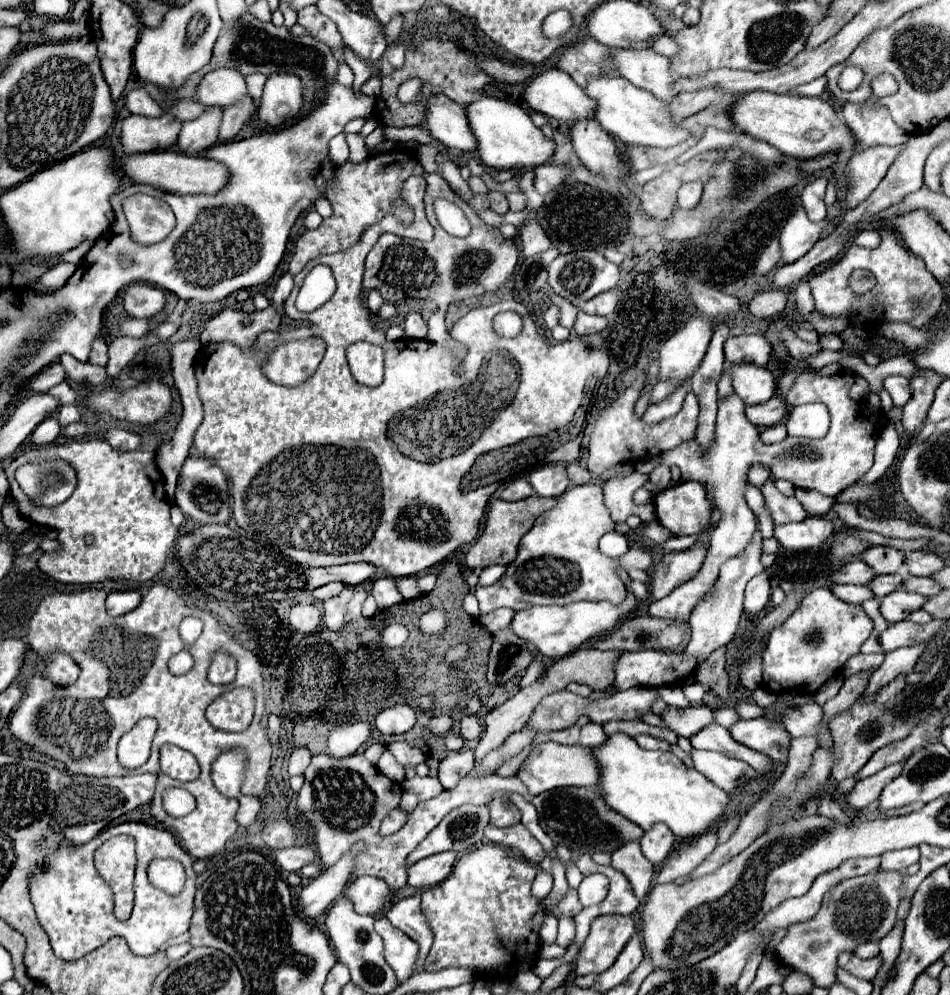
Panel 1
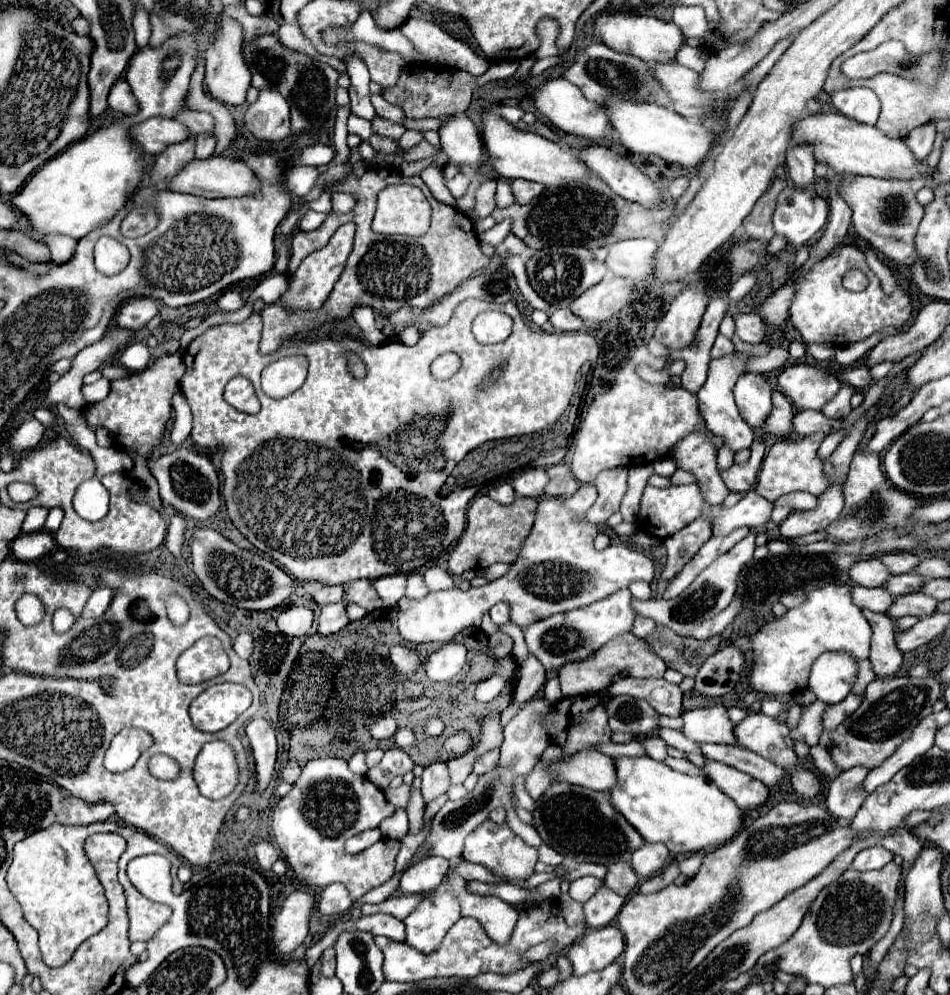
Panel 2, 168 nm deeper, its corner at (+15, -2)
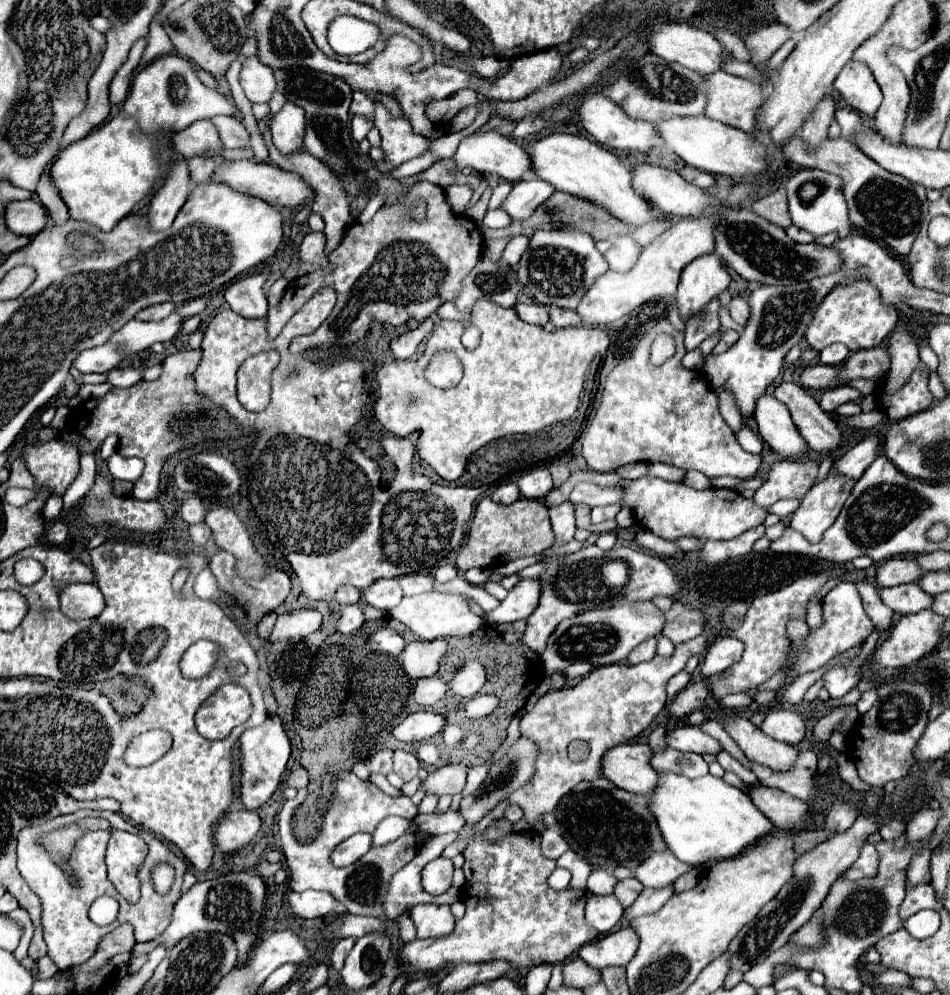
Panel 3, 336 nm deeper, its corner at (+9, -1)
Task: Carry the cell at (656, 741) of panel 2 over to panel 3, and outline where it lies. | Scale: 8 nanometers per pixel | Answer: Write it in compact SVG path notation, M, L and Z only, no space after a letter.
M691 725L673 729L671 733L667 733L667 745L677 751L693 751L699 755L721 751L721 745L715 739L701 733L699 727L691 727Z

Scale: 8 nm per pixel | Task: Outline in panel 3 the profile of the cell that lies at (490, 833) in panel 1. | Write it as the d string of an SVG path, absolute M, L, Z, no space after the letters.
M537 831L507 833L493 843L475 839L463 855L467 883L461 889L461 901L467 905L467 913L447 937L401 943L399 963L405 975L441 971L449 963L475 965L489 961L507 961L513 971L527 971L539 963L563 963L579 947L597 939L599 933L583 917L587 891L555 891L547 885L555 861L541 855L541 835Z

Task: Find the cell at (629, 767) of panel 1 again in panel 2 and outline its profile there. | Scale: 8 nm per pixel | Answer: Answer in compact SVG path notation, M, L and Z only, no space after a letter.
M615 758L615 766L619 782L611 790L611 804L647 842L663 842L673 856L715 850L743 826L743 812L709 778L675 772L653 758Z

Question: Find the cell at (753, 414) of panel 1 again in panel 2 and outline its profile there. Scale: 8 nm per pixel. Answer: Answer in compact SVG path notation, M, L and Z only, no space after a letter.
M779 390L773 392L773 412L765 422L765 432L773 436L789 436L793 432L795 408Z

